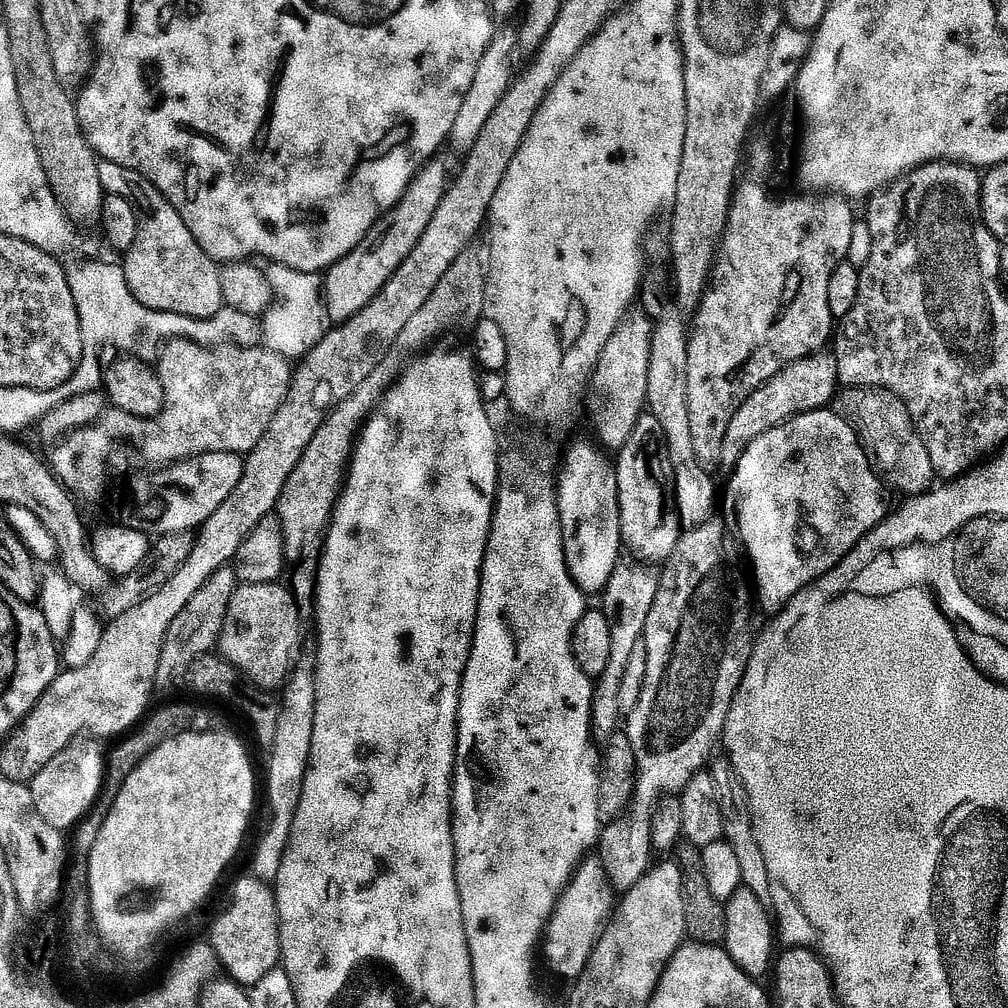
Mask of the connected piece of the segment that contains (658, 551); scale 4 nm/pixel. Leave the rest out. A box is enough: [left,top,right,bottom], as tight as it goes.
[614,414,682,562]

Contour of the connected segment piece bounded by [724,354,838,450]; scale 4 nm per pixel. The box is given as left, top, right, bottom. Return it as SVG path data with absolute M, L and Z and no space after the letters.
M817 354L807 356L804 360L796 360L789 364L770 382L756 391L745 404L734 414L730 422L730 430L724 439L725 445L732 444L737 450L743 450L748 445L766 434L771 428L776 428L780 424L792 419L794 416L801 416L803 412L814 412L824 410L829 407L832 395L838 389L836 378L836 358L835 355Z

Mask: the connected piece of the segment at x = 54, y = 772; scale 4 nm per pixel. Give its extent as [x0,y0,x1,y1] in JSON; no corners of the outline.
[30,742,105,830]

